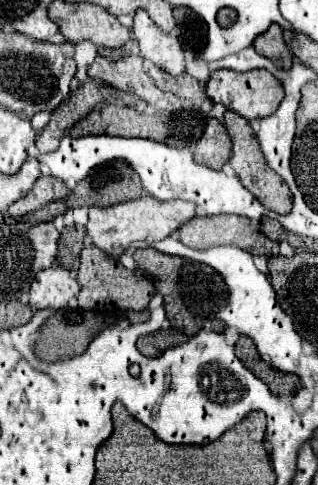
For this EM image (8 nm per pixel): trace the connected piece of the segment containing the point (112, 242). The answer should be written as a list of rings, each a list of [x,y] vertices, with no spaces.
[[[142,196],[142,198],[130,200],[130,202],[120,202],[120,204],[108,206],[108,208],[90,206],[90,220],[86,224],[86,232],[92,238],[94,246],[98,246],[106,254],[118,258],[136,240],[148,240],[148,242],[164,240],[174,230],[178,230],[178,226],[182,222],[196,216],[194,208],[196,206],[192,202],[184,202],[184,200],[160,202],[150,196]]]

